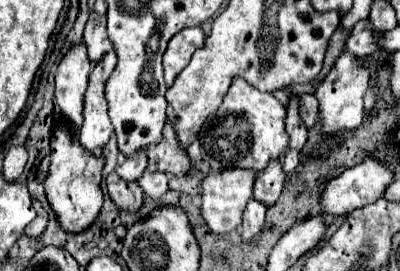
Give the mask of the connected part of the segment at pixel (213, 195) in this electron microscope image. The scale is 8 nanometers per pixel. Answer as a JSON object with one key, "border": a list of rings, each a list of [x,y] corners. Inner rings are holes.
{"border":[[[241,168],[207,174],[207,178],[203,180],[203,186],[201,186],[201,198],[203,198],[201,214],[213,232],[225,234],[225,232],[235,230],[237,226],[241,226],[241,216],[243,216],[245,204],[253,196],[253,180],[255,180],[255,172],[241,170]]]}

